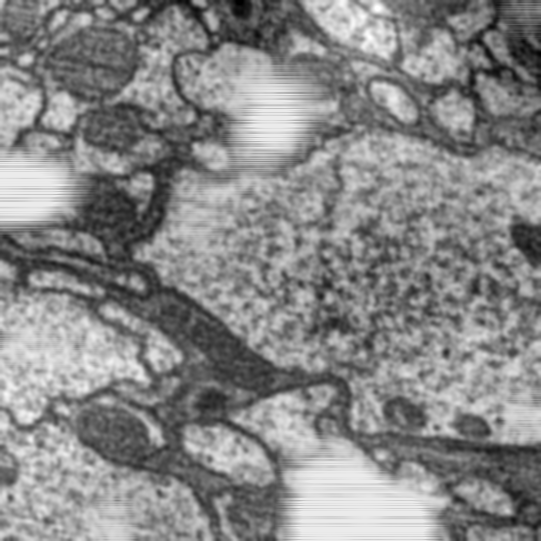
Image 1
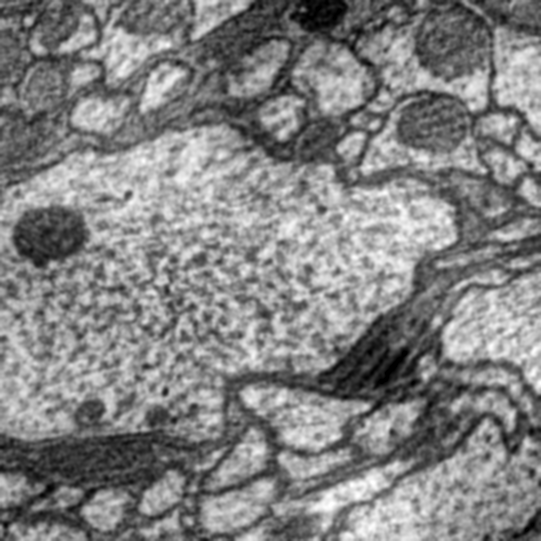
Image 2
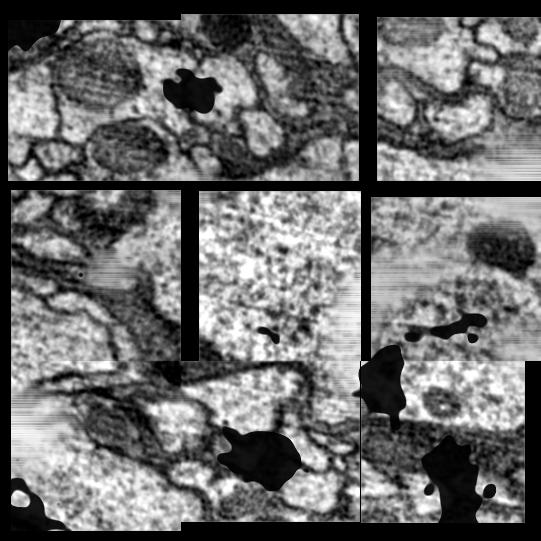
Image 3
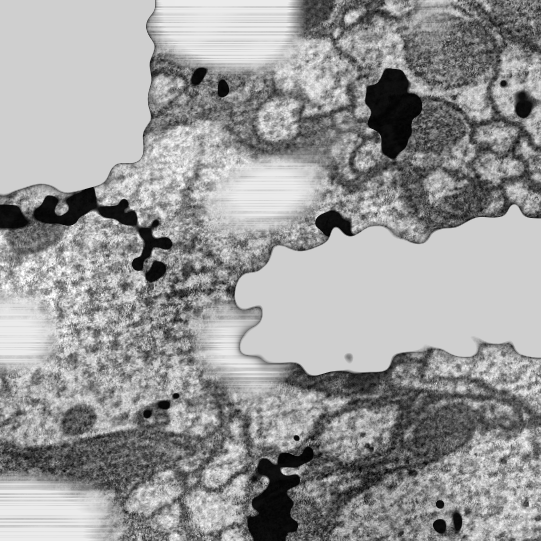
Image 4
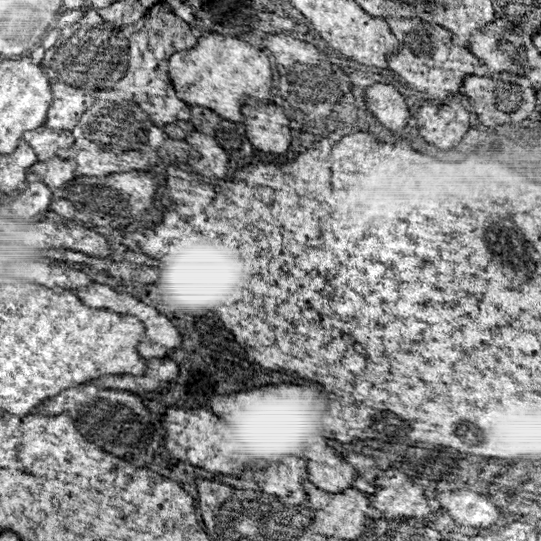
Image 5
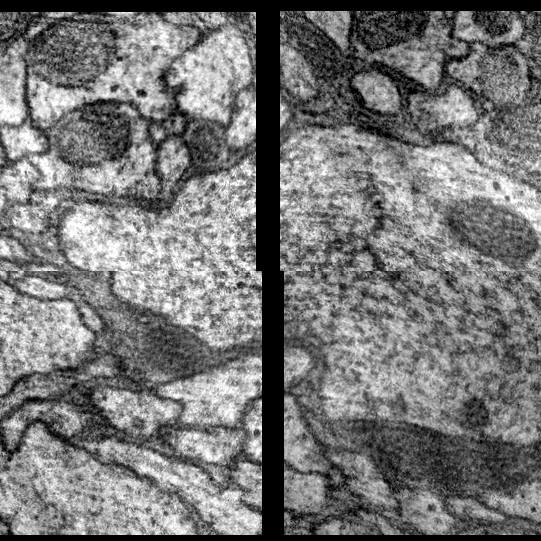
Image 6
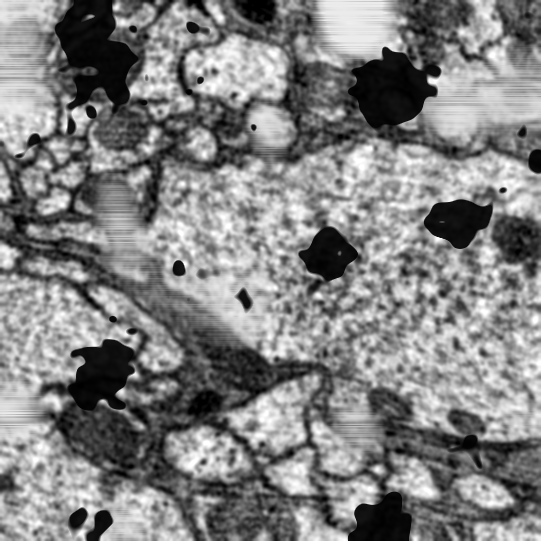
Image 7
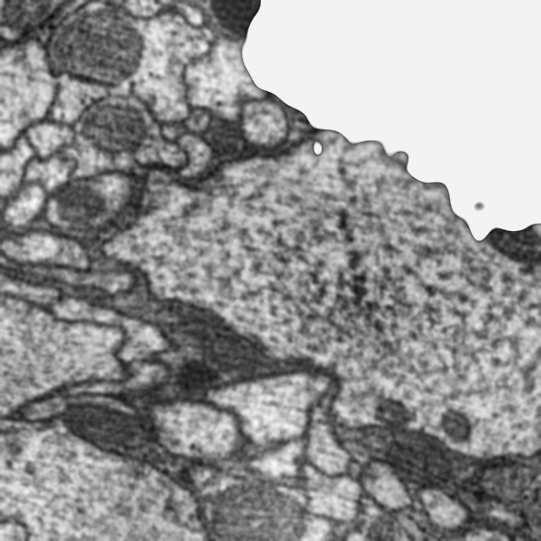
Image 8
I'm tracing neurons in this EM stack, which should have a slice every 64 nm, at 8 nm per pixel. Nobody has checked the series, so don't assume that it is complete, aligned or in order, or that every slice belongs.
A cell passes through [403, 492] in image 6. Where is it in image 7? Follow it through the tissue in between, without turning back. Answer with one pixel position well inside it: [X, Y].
[491, 494]

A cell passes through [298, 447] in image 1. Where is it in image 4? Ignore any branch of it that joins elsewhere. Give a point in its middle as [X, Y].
[280, 417]

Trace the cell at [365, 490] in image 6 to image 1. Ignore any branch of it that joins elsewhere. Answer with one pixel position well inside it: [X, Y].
[413, 480]

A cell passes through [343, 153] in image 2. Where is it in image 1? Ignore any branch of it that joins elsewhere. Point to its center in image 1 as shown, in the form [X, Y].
[211, 153]

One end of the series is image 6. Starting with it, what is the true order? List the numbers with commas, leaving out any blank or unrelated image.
6, 2, 3, 4, 8, 5, 7, 1

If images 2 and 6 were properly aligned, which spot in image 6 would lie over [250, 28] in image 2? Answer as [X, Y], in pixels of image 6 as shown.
[308, 36]

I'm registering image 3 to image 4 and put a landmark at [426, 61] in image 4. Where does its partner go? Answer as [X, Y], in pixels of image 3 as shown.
[123, 86]

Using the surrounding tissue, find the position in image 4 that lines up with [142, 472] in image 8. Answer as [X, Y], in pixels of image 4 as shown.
[397, 481]

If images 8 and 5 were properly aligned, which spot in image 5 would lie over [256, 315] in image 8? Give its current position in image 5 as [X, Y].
[246, 320]

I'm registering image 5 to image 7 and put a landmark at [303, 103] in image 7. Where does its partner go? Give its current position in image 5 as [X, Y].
[292, 105]

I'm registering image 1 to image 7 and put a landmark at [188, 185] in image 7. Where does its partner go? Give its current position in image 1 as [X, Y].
[196, 198]

